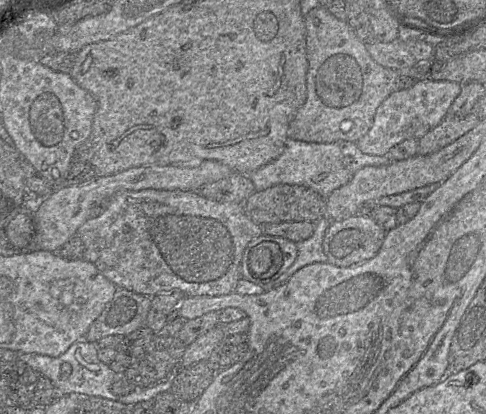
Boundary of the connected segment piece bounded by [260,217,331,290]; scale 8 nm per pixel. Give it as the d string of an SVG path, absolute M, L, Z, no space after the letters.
M325 217L313 222L313 234L306 240L296 242L298 254L294 263L277 280L273 281L273 283L260 286L264 287L266 290L279 287L304 266L312 263L327 262L327 256L323 251L323 239L330 221L331 220L328 217Z

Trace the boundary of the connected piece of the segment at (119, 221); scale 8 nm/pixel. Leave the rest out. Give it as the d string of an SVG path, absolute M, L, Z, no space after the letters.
M152 188L117 192L110 198L106 210L97 217L88 218L76 233L84 244L84 260L93 263L117 288L148 297L170 290L180 290L187 297L235 292L242 278L244 250L252 239L262 234L262 226L245 214L242 203L218 202L197 191Z

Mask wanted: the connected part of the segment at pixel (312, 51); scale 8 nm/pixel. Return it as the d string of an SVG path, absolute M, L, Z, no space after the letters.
M317 6L305 15L306 56L308 70L306 75L307 98L289 124L289 139L315 143L340 141L357 142L372 127L376 110L380 104L395 91L399 70L383 67L373 60L367 46L356 35L345 19L340 19L326 8Z

